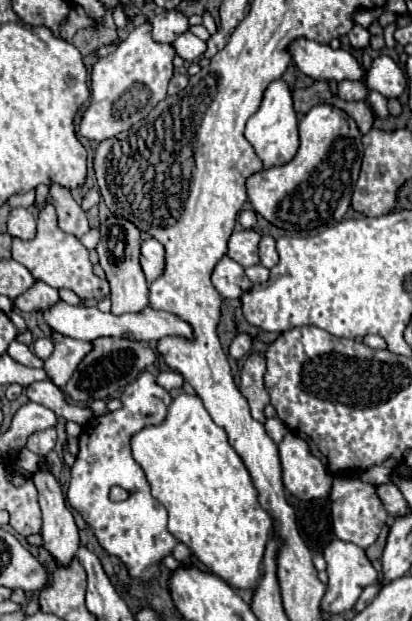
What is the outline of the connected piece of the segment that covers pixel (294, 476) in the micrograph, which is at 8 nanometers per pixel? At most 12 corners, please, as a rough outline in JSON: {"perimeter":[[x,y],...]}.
{"perimeter":[[296,433],[278,443],[284,487],[298,499],[330,493],[332,475]]}

